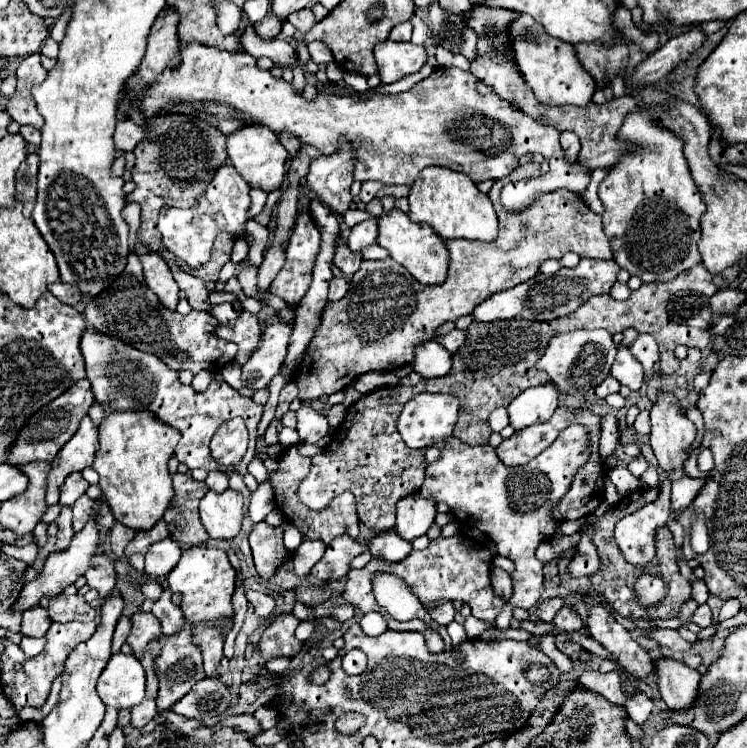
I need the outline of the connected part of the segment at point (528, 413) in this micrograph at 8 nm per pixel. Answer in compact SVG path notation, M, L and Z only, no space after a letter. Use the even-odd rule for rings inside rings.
M547 382L543 386L533 386L521 392L509 410L511 426L515 430L521 430L525 426L531 426L533 422L545 422L553 416L553 412L559 406L559 390L553 382Z

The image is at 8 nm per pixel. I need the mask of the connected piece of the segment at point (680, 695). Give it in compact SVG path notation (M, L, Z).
M659 656L655 662L657 688L671 710L685 710L693 704L701 674L689 668L685 662L677 662L667 656Z

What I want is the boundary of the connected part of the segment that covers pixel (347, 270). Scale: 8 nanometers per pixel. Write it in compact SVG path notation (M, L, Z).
M339 238L337 242L337 250L335 250L335 258L333 258L333 264L345 274L345 276L351 276L359 270L359 264L361 264L361 254L359 252L353 252L347 242L343 238Z

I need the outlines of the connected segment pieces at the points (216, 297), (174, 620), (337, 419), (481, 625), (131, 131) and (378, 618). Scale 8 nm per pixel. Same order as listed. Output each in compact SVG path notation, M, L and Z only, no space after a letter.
M213 290L209 292L209 304L223 304L223 302L231 302L235 300L235 294L233 292L223 292L223 290Z
M163 590L163 596L153 604L153 614L159 618L163 634L177 634L185 624L181 608L171 602L171 590Z
M335 404L331 410L321 410L321 414L325 414L327 416L327 420L329 420L329 426L335 430L341 422L343 422L343 418L345 418L345 406L343 404Z
M469 616L469 618L465 618L465 632L467 632L467 636L469 638L479 638L481 634L483 634L483 630L487 628L485 626L485 622L481 622L481 620L477 620L477 618L473 618L473 616Z
M119 120L115 130L115 146L117 150L131 152L141 140L149 140L151 134L145 132L143 126L137 126L133 120Z
M369 612L369 614L365 614L363 620L361 620L361 628L363 628L363 632L365 632L367 636L379 636L379 634L383 634L383 632L387 630L387 624L385 624L385 620L383 620L381 614Z

